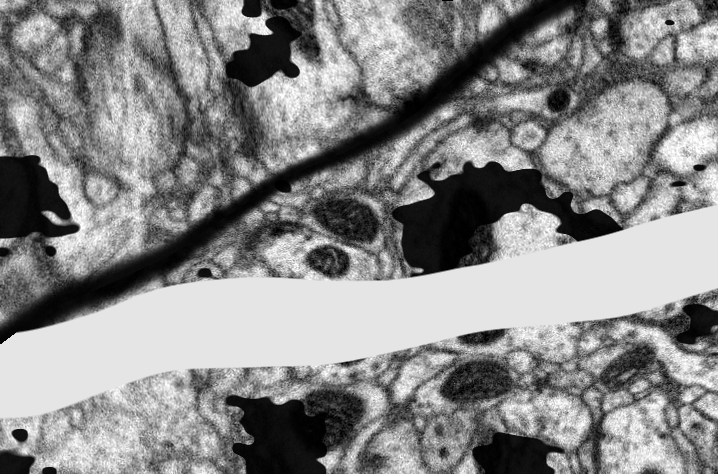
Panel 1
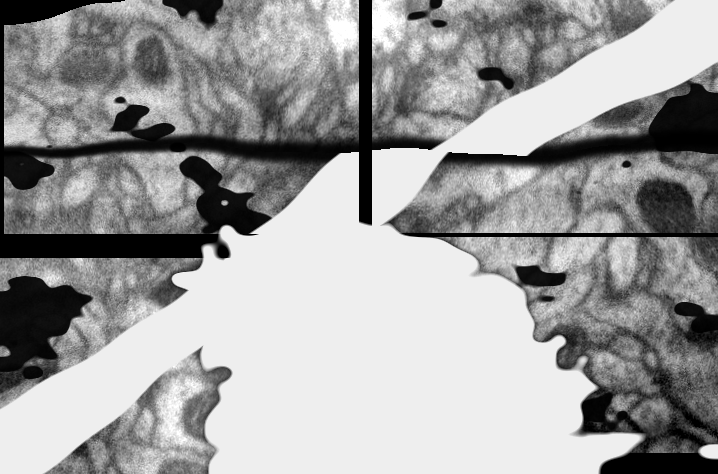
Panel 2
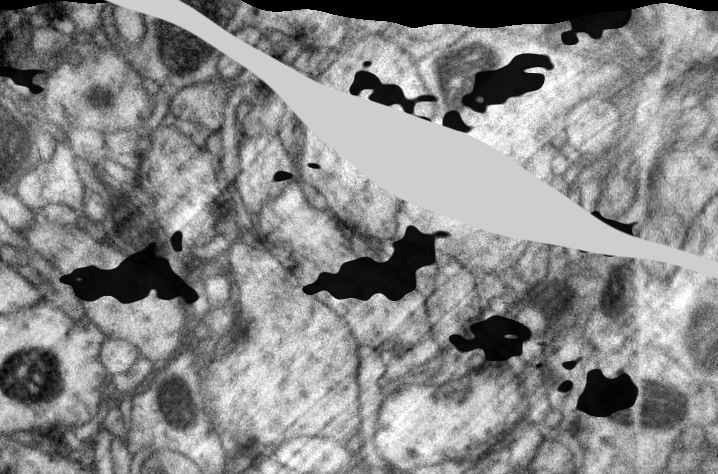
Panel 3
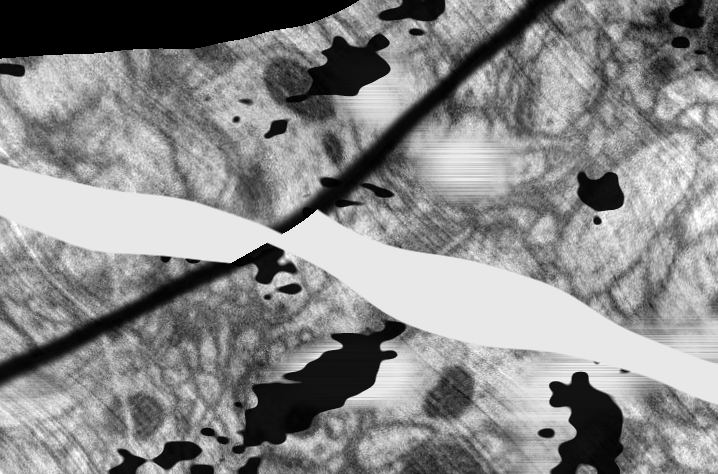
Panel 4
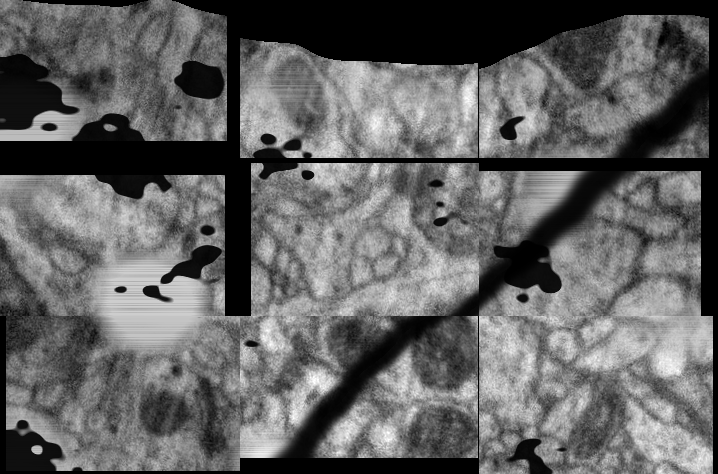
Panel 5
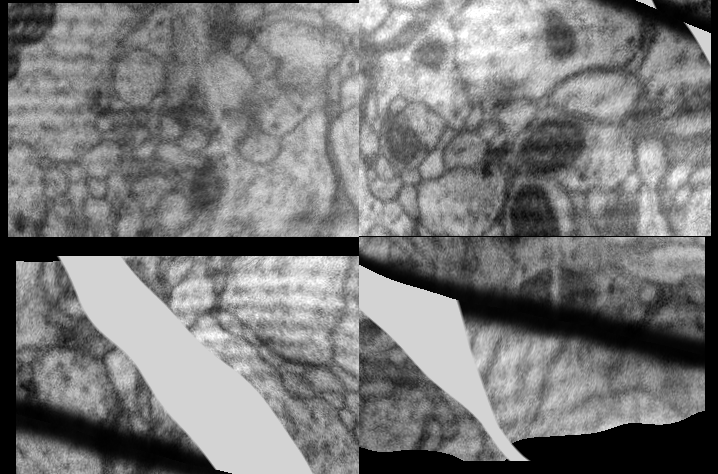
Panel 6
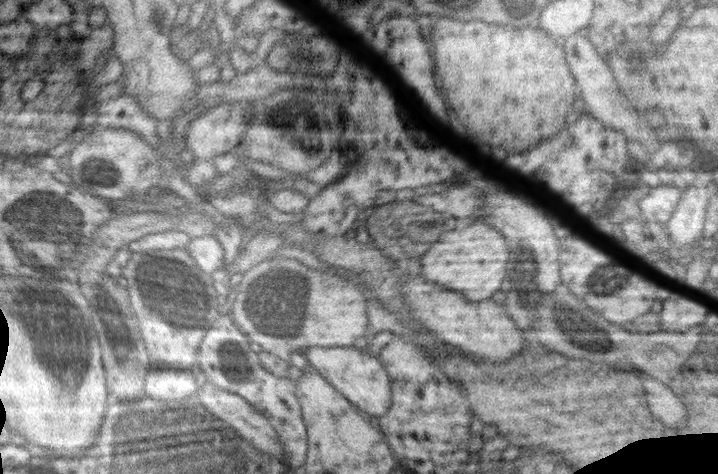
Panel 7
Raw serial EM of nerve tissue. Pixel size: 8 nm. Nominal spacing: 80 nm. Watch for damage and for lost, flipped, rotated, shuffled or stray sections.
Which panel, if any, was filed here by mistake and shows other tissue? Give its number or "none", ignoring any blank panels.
7

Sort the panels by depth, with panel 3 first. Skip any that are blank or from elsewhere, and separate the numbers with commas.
3, 6, 4, 1, 5, 2

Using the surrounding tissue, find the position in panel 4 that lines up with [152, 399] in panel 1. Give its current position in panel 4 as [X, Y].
[151, 471]

